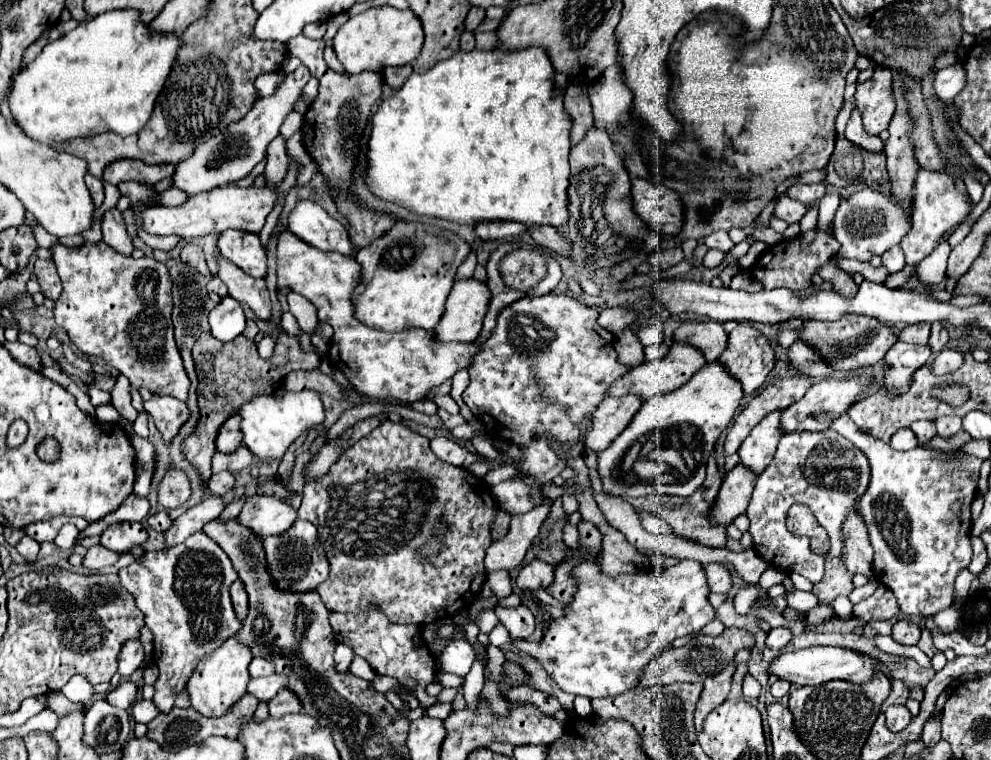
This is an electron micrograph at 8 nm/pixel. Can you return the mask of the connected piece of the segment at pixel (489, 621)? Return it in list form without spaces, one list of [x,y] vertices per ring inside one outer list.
[[[484,610],[478,618],[476,618],[476,626],[482,630],[482,632],[490,632],[496,624],[498,624],[500,620],[498,620],[498,616],[494,614],[494,610]]]

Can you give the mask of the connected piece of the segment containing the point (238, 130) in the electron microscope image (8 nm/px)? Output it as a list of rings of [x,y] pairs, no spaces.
[[[300,64],[296,72],[286,76],[286,80],[280,84],[280,88],[274,96],[260,98],[252,106],[252,110],[246,114],[246,118],[228,126],[228,130],[224,134],[210,138],[208,142],[198,146],[190,158],[180,162],[170,178],[172,186],[184,190],[188,196],[194,196],[194,194],[212,190],[216,186],[234,184],[234,182],[246,178],[252,172],[252,168],[264,160],[268,144],[278,136],[278,130],[280,130],[284,118],[294,110],[294,102],[302,94],[302,88],[306,86],[308,80],[310,80],[310,72],[305,65]]]

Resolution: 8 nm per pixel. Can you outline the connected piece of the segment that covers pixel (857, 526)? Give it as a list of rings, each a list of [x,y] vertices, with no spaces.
[[[852,510],[852,514],[848,516],[844,524],[844,536],[846,546],[842,562],[852,574],[864,574],[872,578],[872,546],[868,542],[868,530],[858,510]]]

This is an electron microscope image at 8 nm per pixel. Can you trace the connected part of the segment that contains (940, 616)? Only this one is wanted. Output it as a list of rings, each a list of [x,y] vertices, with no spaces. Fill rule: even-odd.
[[[953,605],[934,616],[934,622],[941,631],[953,632],[958,629],[960,617]]]

